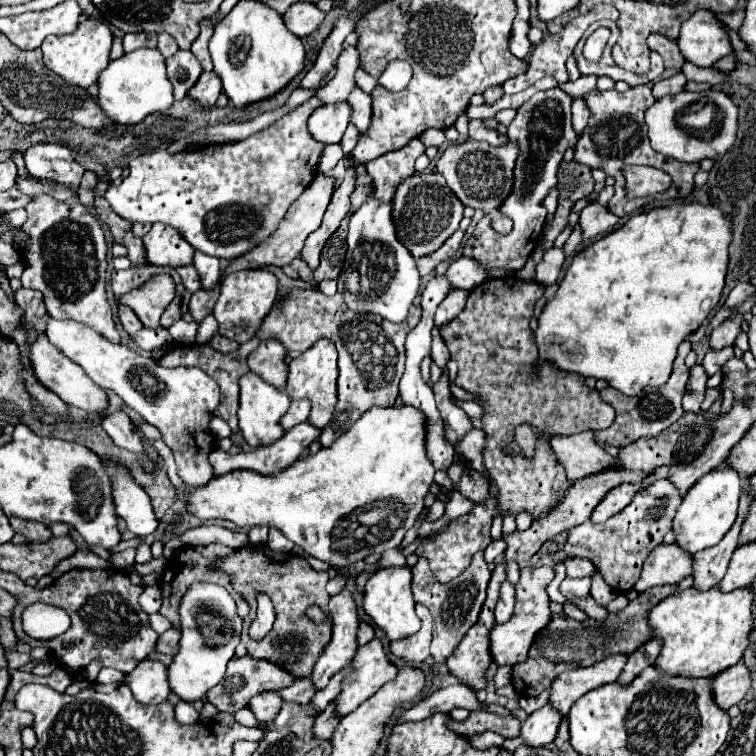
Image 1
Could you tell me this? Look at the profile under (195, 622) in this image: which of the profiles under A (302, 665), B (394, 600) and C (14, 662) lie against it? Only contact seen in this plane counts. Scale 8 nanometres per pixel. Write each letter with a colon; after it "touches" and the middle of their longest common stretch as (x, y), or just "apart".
A: touches (240, 630)
B: apart
C: apart

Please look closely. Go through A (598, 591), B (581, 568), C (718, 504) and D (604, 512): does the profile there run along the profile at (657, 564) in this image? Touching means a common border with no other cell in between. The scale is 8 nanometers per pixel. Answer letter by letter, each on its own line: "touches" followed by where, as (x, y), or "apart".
A: apart
B: apart
C: touches (683, 548)
D: apart

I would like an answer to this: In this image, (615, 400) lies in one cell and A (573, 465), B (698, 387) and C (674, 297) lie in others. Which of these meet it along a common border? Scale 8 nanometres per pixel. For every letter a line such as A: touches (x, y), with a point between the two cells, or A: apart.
A: touches (595, 441)
B: touches (685, 391)
C: touches (650, 385)

